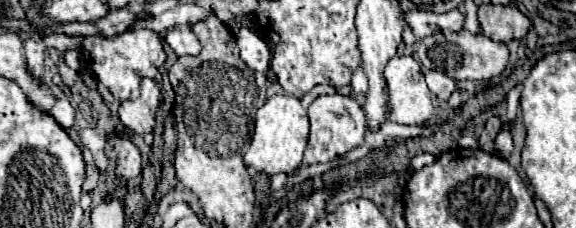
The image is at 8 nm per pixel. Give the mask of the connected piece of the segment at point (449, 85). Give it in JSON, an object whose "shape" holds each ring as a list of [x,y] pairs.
{"shape":[[[428,71],[426,73],[426,83],[428,89],[438,97],[438,99],[448,99],[452,95],[452,91],[456,89],[456,83],[444,75],[444,73],[436,73],[436,71]]]}

